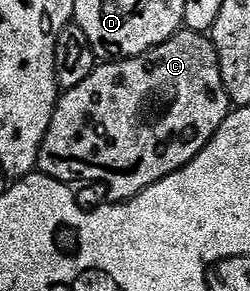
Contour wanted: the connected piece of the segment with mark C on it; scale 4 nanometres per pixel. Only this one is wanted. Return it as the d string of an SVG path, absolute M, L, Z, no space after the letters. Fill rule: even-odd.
M180 31L147 53L96 64L85 83L66 90L55 104L37 169L64 183L100 181L116 202L126 201L186 167L213 139L232 109L210 36Z

